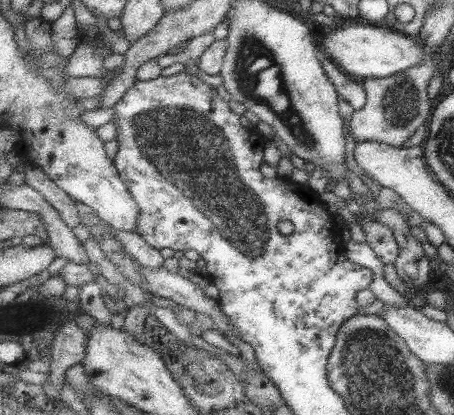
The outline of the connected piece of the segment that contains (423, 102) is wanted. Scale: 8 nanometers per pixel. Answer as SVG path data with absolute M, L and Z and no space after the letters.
M428 55L418 66L394 76L383 79L364 78L369 101L366 108L354 112L351 120L351 133L357 144L378 141L404 148L404 144L414 138L418 128L429 125L432 120L436 103L430 98L430 84L438 74L437 58Z

